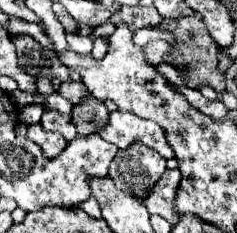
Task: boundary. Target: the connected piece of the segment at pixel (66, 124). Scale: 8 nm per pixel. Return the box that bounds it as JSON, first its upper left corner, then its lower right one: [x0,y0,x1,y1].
[40,110,76,142]

